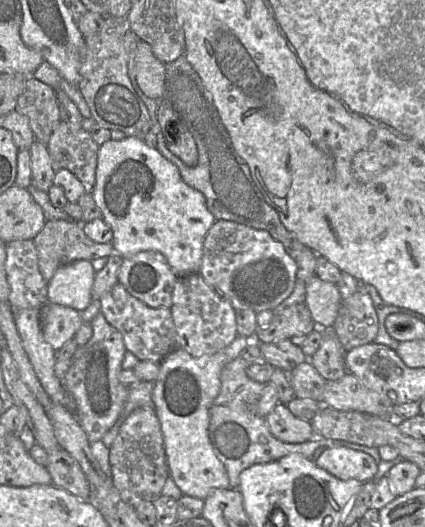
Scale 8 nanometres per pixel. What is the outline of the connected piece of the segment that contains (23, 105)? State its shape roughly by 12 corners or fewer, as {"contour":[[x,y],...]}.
{"contour":[[27,76],[16,110],[47,146],[61,122],[55,90]]}

